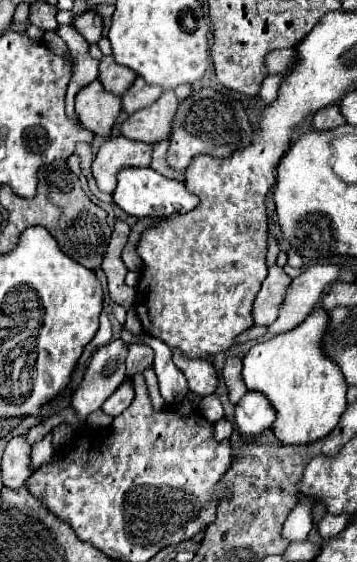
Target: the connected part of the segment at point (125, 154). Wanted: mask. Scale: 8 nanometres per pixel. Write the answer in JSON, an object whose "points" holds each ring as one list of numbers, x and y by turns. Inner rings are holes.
{"points":[[123,136,109,138,101,144,93,160,93,176,101,192,113,194,117,186,117,172,125,166,149,166,151,164,151,144,135,142]]}

